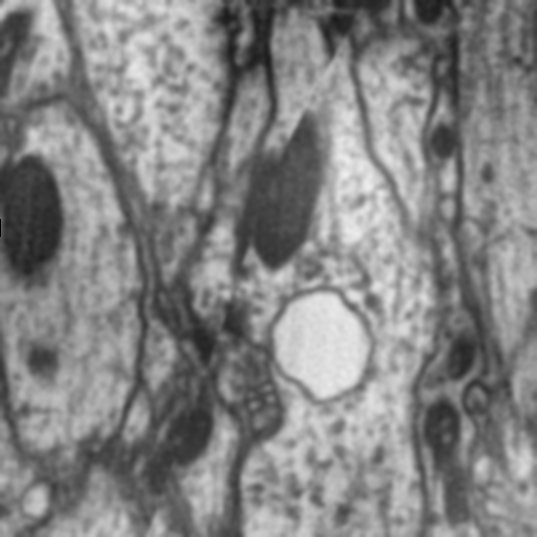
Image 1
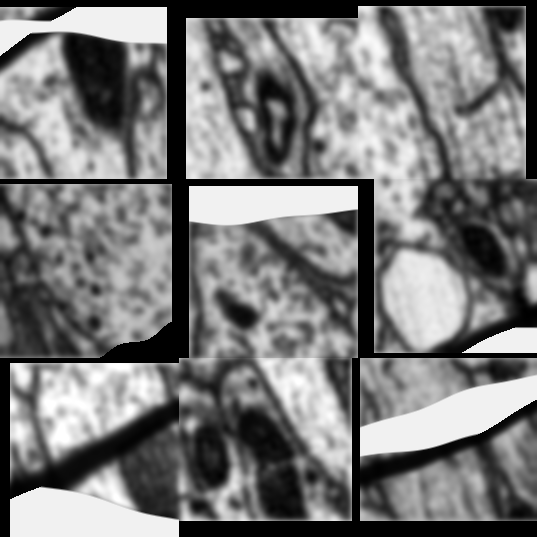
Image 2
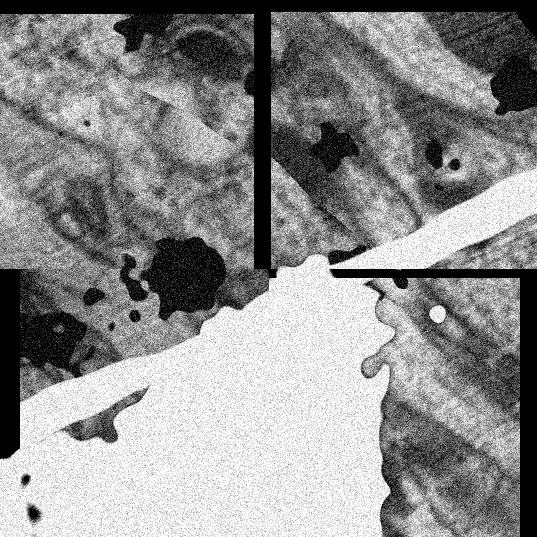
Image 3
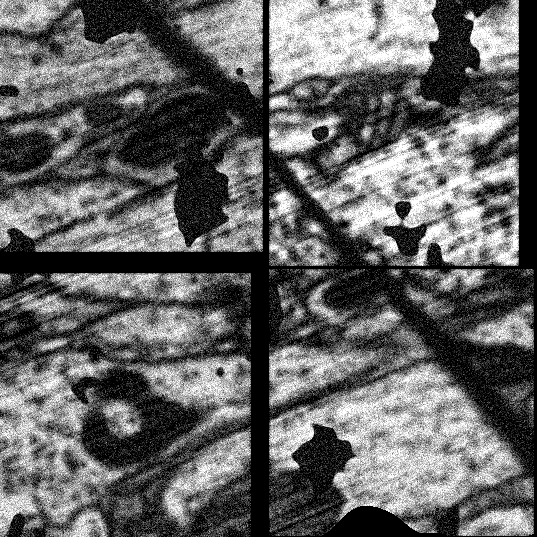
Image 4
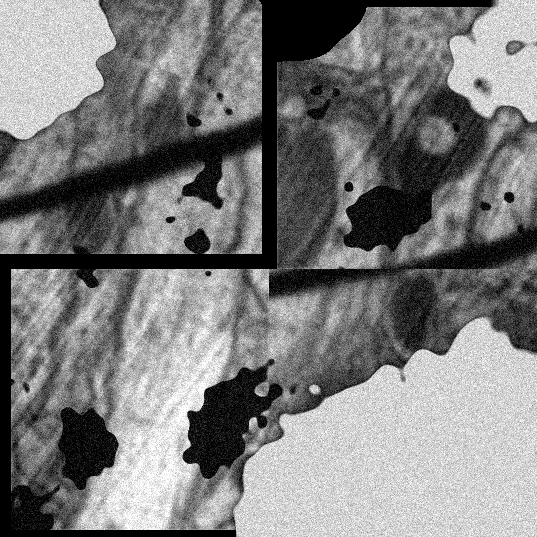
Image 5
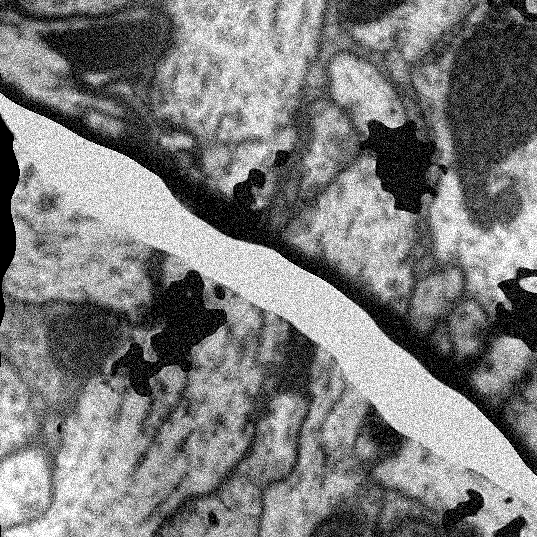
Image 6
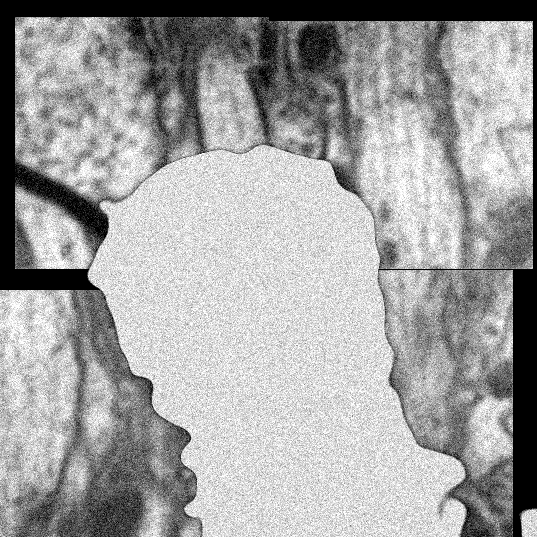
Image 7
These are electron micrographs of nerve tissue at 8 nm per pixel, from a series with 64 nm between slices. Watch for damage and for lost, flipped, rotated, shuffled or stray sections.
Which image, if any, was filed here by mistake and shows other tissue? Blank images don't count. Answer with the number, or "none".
6

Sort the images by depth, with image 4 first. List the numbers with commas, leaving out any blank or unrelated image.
4, 5, 3, 2, 7, 1

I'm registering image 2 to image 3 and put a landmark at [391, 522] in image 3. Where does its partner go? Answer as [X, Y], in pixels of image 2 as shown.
[202, 487]

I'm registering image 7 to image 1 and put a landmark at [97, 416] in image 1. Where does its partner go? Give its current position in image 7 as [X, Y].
[34, 473]

